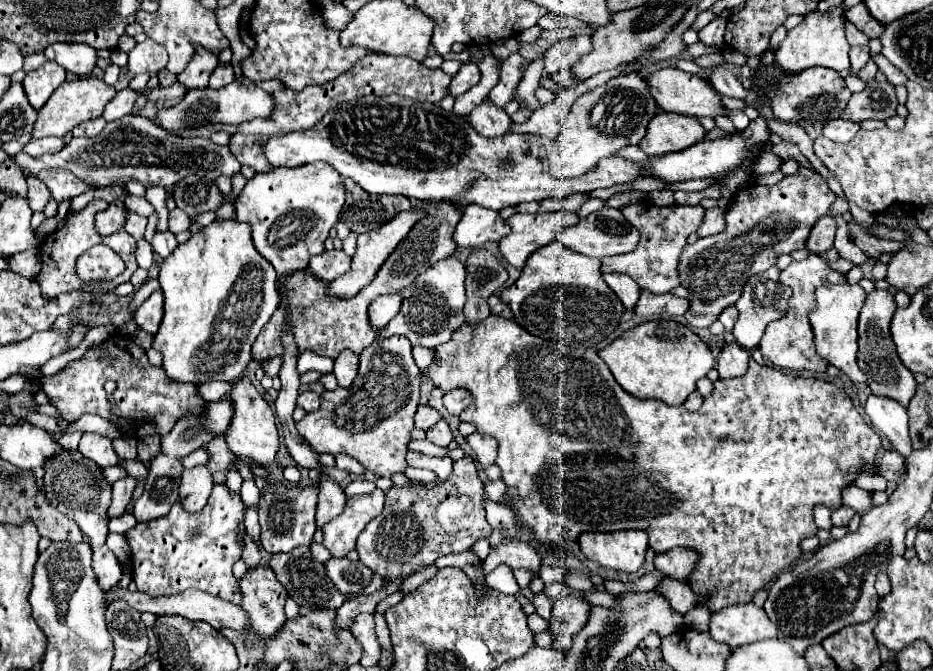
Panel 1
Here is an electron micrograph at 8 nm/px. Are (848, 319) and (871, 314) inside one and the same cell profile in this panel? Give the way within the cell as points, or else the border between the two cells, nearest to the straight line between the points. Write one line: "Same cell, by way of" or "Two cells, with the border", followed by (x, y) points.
Two cells, with the border (867, 294), (864, 307), (859, 315), (857, 329), (859, 334), (857, 363), (860, 370), (866, 375), (867, 383)

